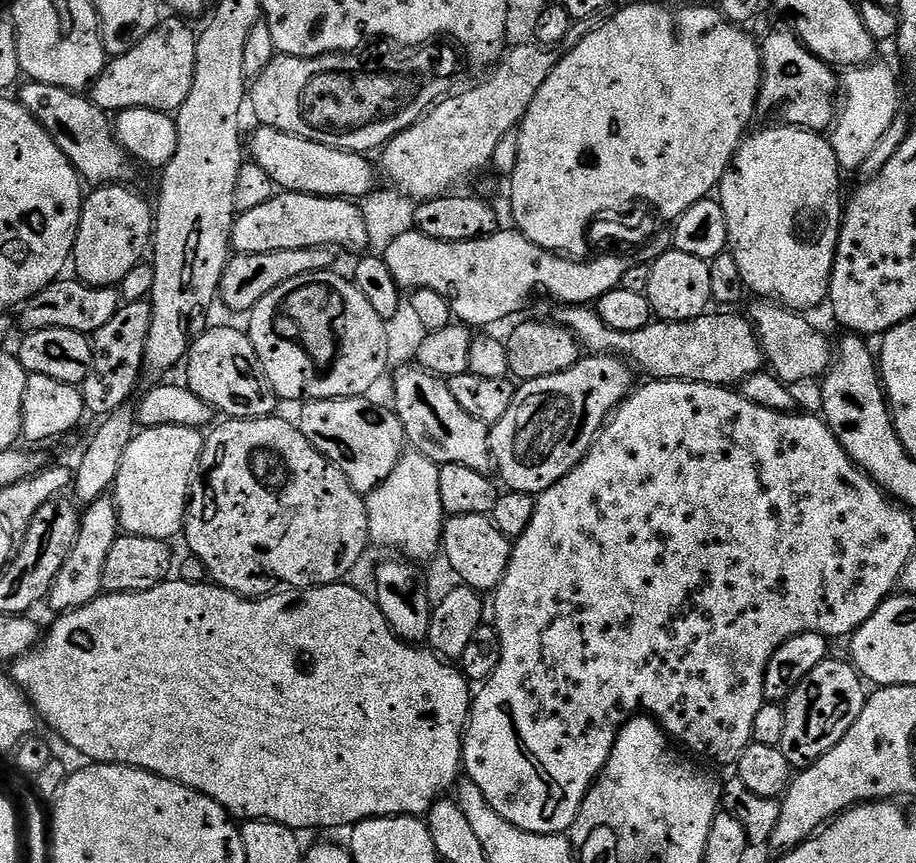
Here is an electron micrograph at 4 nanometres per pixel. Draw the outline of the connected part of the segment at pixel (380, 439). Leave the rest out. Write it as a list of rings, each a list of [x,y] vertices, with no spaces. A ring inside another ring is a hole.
[[[347,396],[346,398],[334,398],[333,400],[308,400],[303,407],[304,406],[305,408],[300,412],[300,420],[298,419],[300,433],[303,434],[329,462],[336,464],[338,470],[342,470],[342,474],[346,474],[350,486],[354,486],[356,492],[361,494],[373,492],[379,484],[386,482],[386,478],[390,478],[390,474],[394,474],[394,466],[398,466],[401,456],[403,456],[406,451],[406,437],[402,422],[397,418],[395,411],[393,411],[391,407],[383,408],[382,405],[375,404],[372,398],[365,398],[363,396]]]

